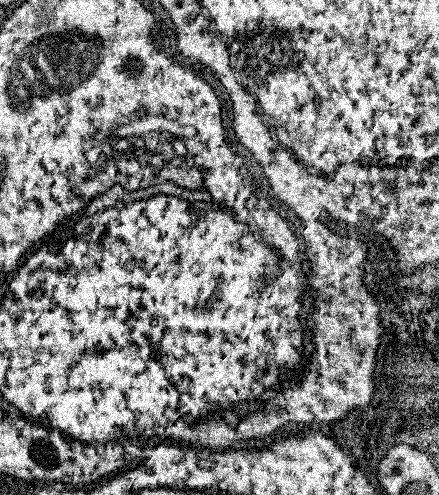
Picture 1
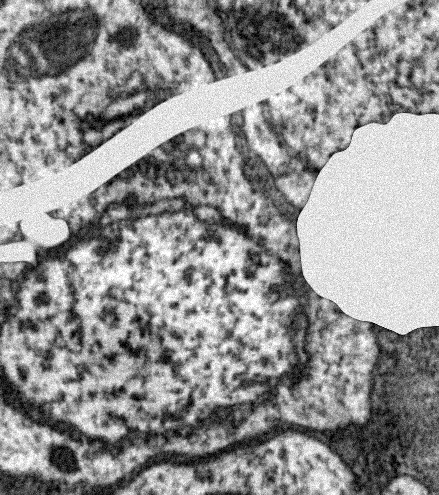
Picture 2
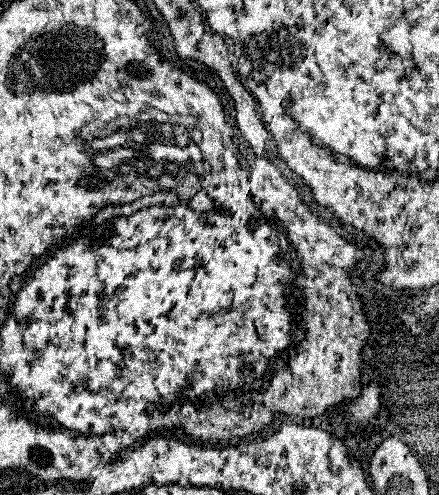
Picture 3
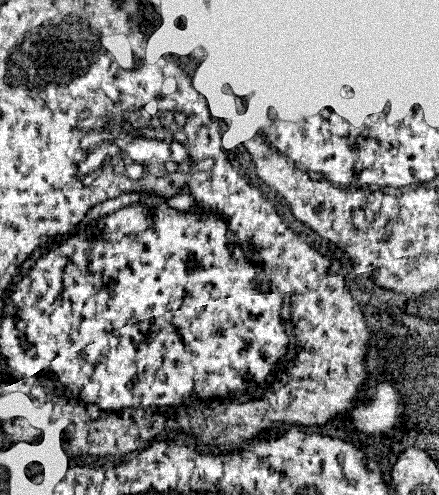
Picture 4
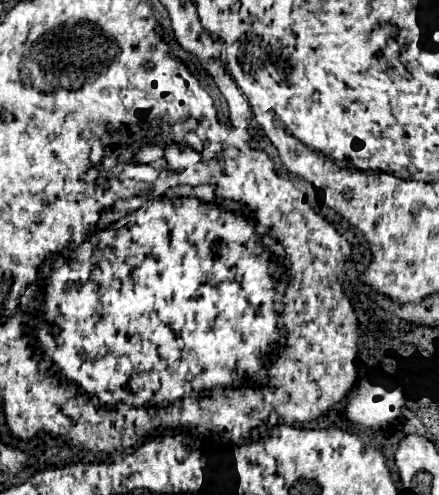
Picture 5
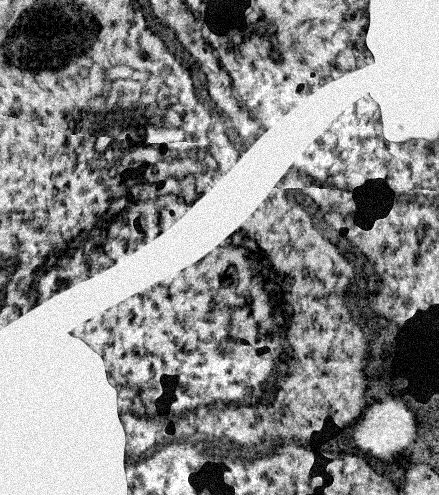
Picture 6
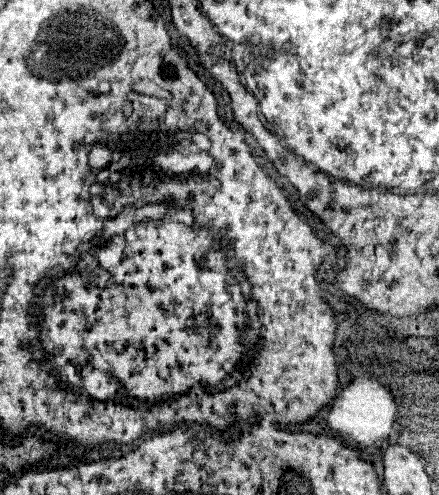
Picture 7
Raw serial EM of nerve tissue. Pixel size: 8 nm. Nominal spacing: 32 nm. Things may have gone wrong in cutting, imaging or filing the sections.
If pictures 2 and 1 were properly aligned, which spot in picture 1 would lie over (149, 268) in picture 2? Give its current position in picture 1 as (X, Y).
(139, 261)

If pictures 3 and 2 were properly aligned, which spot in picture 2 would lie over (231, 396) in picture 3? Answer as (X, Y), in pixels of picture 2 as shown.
(226, 409)

